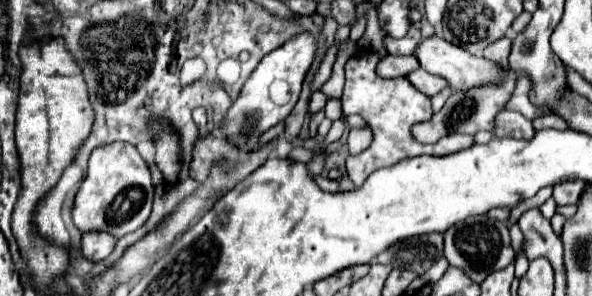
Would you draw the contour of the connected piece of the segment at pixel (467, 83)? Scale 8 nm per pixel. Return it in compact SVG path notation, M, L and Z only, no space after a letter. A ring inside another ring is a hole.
M430 36L430 38L422 40L420 46L418 46L418 50L416 50L416 56L418 56L420 66L424 66L424 70L428 70L432 74L440 74L442 78L448 78L452 90L462 90L464 92L464 90L478 88L478 86L500 84L504 80L504 76L506 76L506 70L500 64L490 62L490 60L480 58L480 56L474 56L474 54L462 50L456 44L446 42L440 36Z

